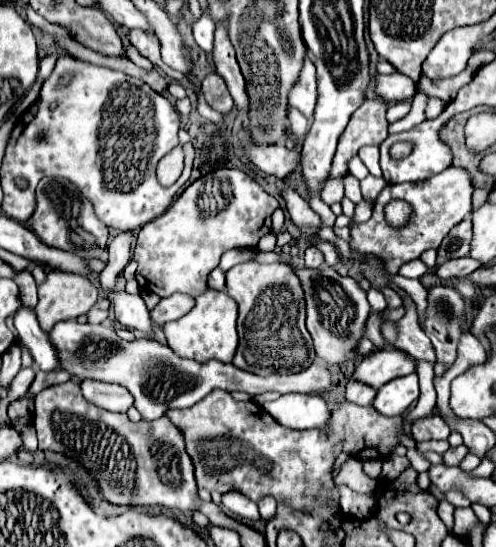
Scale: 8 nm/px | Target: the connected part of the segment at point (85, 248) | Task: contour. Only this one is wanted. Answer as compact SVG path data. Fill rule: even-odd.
M41 179L37 185L37 207L31 219L27 221L29 229L35 231L35 235L49 247L75 253L81 259L91 257L103 257L103 251L107 249L109 239L109 227L101 223L91 203L79 193L79 189L67 181L67 179Z

